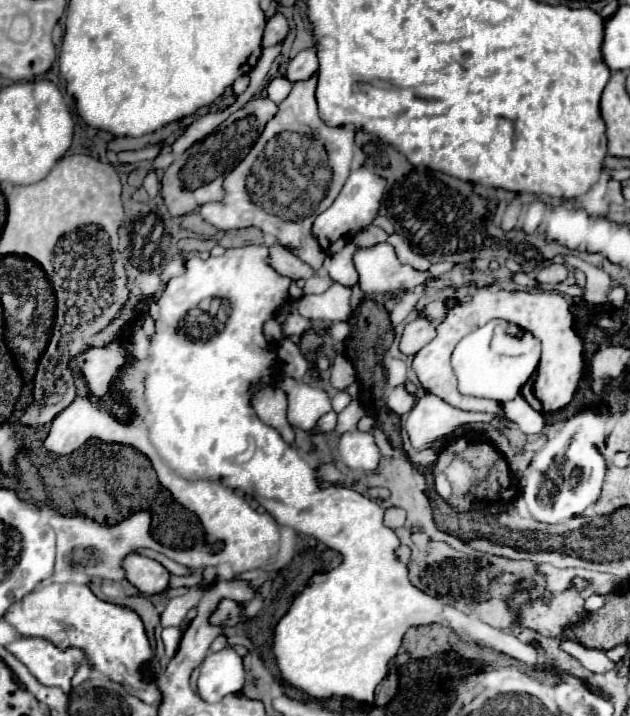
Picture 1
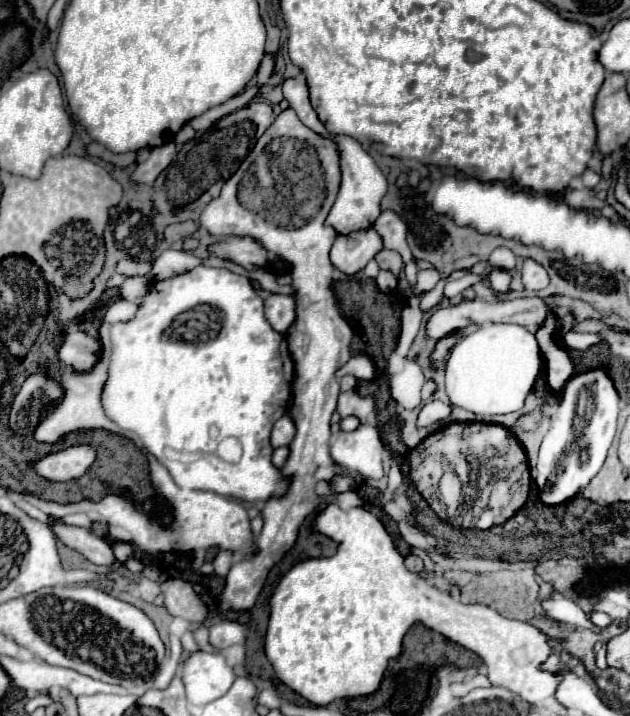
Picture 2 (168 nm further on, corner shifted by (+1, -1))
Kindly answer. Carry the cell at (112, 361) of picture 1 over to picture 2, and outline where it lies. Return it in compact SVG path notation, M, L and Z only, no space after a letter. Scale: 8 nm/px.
M71 325L65 331L65 341L59 349L59 359L73 367L75 371L91 371L99 361L99 331L81 331L77 325Z

